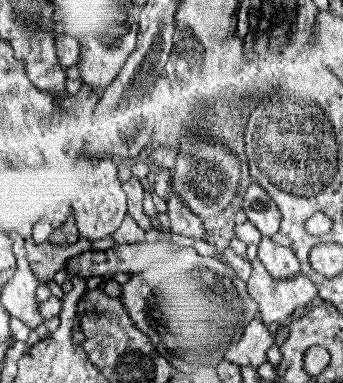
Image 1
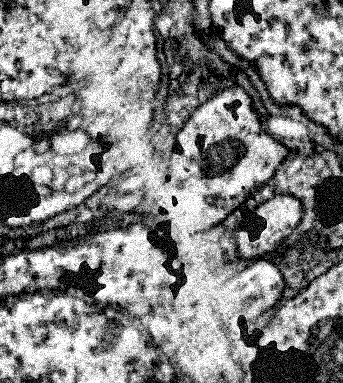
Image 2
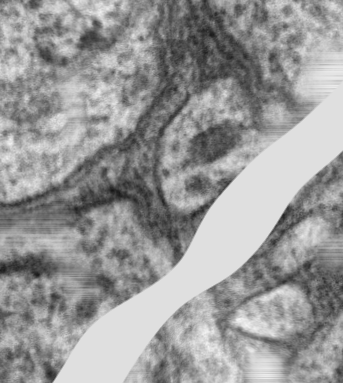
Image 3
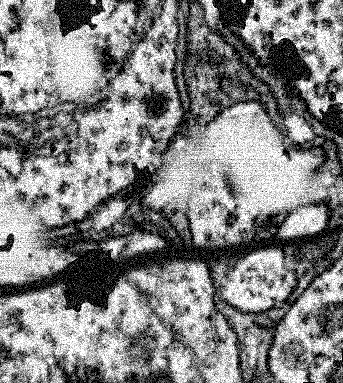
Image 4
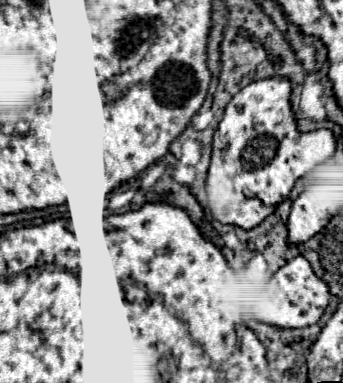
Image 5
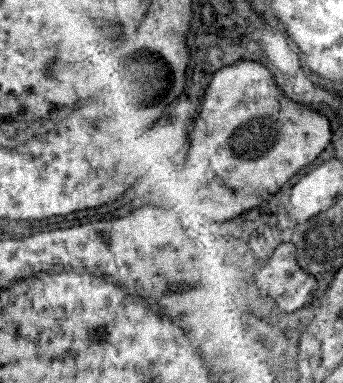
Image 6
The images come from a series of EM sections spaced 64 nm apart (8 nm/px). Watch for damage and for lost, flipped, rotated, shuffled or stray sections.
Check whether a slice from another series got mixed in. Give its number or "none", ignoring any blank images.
1

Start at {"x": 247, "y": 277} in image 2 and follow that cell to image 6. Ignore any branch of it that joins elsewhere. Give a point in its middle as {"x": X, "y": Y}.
{"x": 281, "y": 279}

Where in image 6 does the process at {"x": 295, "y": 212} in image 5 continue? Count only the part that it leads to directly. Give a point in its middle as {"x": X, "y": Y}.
{"x": 318, "y": 192}

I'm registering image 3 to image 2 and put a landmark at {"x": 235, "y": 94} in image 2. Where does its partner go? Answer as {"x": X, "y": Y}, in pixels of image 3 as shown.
{"x": 223, "y": 90}

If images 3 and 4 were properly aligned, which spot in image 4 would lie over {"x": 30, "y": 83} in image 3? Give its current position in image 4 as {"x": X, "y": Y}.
{"x": 48, "y": 109}

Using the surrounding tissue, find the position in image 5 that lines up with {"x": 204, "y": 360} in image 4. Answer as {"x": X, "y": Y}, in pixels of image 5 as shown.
{"x": 225, "y": 376}

